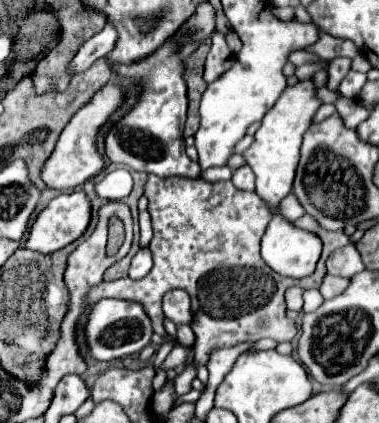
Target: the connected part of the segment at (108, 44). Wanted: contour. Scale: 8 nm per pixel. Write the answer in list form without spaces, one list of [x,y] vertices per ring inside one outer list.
[[[108,22],[108,24],[104,26],[104,30],[100,30],[98,36],[92,36],[90,40],[86,40],[86,42],[82,44],[82,48],[78,50],[76,58],[72,60],[68,72],[70,72],[70,74],[78,74],[78,72],[88,70],[98,58],[108,56],[108,54],[114,50],[116,40],[118,40],[118,30]]]

